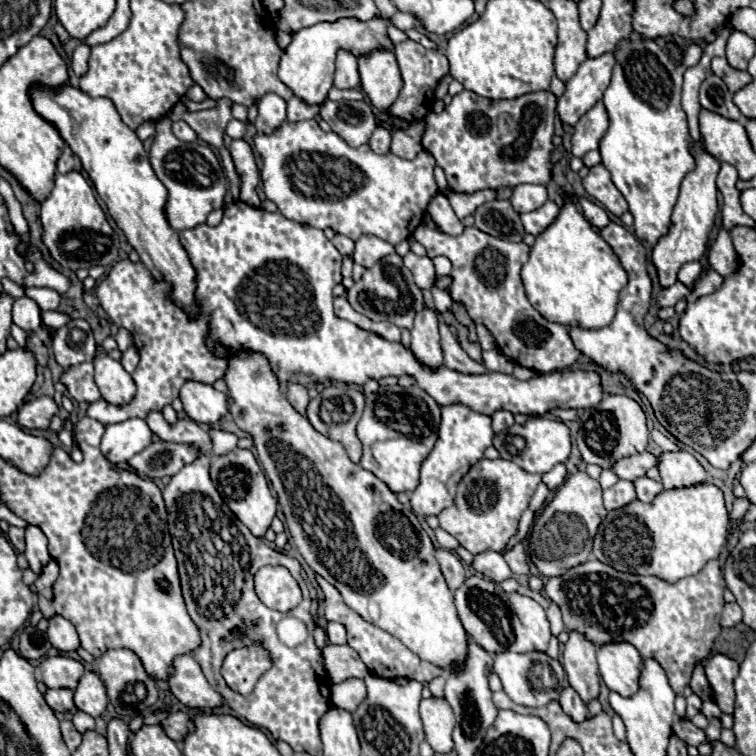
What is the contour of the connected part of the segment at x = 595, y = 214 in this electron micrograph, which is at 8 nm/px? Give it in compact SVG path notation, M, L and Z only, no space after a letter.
M578 198L578 202L580 202L580 206L582 206L582 212L584 212L586 220L588 220L592 226L604 228L604 226L610 222L610 220L608 220L608 214L606 214L606 210L604 210L602 206L594 204L594 202L588 200L588 198Z

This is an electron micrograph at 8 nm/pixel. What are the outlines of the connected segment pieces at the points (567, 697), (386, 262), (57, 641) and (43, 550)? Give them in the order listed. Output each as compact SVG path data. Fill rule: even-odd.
M570 686L562 690L562 694L560 694L560 706L562 706L562 710L574 722L582 722L586 718L586 714L588 714L588 706L580 700L580 696Z
M396 252L384 256L378 264L368 268L364 276L346 292L346 298L356 312L368 316L370 320L374 322L388 320L398 328L408 328L408 330L412 330L416 312L420 312L420 308L426 308L422 290L416 288L412 272L404 266L402 258Z
M54 616L48 620L48 640L60 652L74 652L80 648L80 640L76 628L62 616Z
M28 526L26 528L26 552L24 552L24 556L28 558L34 574L40 574L42 568L50 562L50 554L48 554L46 546L48 546L48 540L46 540L44 532L38 526Z

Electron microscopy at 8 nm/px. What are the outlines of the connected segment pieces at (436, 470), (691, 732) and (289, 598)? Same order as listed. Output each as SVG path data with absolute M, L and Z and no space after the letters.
M450 404L442 406L442 422L438 430L438 442L428 454L428 458L422 462L420 470L420 484L418 488L410 494L410 506L416 516L428 518L428 516L438 516L444 508L452 506L452 500L456 496L456 484L462 480L462 476L476 464L484 450L492 446L492 420L490 416L478 414L462 404Z
M678 720L678 722L674 722L672 730L674 730L686 744L690 744L690 746L700 746L702 742L706 742L706 732L700 730L700 728L696 728L692 722L682 722L682 720Z
M264 566L254 576L258 598L272 610L290 612L302 600L302 592L294 576L284 566Z

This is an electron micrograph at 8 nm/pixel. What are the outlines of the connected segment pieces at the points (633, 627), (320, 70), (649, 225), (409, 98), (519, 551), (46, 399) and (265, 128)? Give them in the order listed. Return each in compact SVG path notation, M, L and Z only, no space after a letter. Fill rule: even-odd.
M596 558L578 564L564 576L548 578L546 596L558 604L564 630L584 632L594 648L612 642L630 642L644 658L656 660L676 694L680 694L692 678L692 670L710 658L714 640L720 634L720 614L724 608L724 576L718 560L710 560L696 576L686 576L676 584L668 584L656 576L638 576L616 572L612 566Z
M376 16L366 22L344 18L344 20L334 20L332 24L324 22L324 24L314 24L314 26L302 28L300 32L292 34L292 42L280 58L278 76L298 98L306 100L308 104L322 104L324 94L332 88L336 52L350 50L354 56L366 56L368 52L372 52L376 48L392 50L394 44L388 38L386 26L388 26L386 20Z
M638 36L622 40L616 46L614 54L616 54L616 66L612 82L604 92L604 106L608 110L610 128L600 142L602 164L608 168L616 188L622 192L622 196L630 206L630 212L634 216L634 234L644 242L656 244L660 236L668 232L670 214L676 204L682 178L696 168L690 150L686 112L680 106L684 66L674 64L670 56L654 40L642 40Z
M404 40L404 42L396 44L394 54L396 54L400 72L402 72L404 86L400 90L398 100L392 104L392 108L388 112L402 118L402 120L408 120L408 122L424 120L424 116L432 110L434 88L436 88L438 80L448 74L448 60L442 50L426 50L422 44L414 42L414 40Z
M516 544L508 554L504 554L504 560L508 562L514 574L528 574L528 560L526 560L526 552L522 544Z
M40 396L36 400L26 402L18 410L18 424L32 430L32 428L48 428L52 416L58 414L58 404L50 396Z
M266 94L258 102L256 130L258 134L272 134L280 124L286 122L286 102L276 94Z

